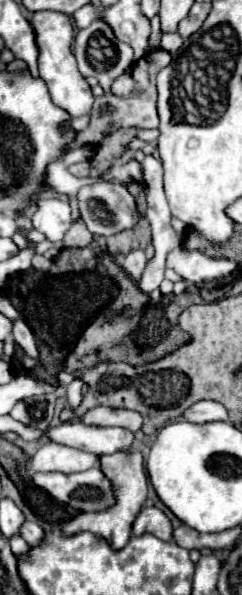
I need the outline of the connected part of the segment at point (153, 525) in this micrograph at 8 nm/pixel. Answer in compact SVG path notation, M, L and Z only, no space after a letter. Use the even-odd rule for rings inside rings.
M144 507L138 515L138 519L134 521L132 531L134 531L134 535L152 533L162 541L172 541L172 523L164 515L164 511L160 511L158 507Z

